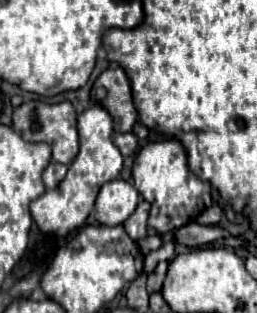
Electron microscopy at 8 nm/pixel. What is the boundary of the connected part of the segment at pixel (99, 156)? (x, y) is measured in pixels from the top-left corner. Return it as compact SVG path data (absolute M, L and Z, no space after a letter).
M92 104L78 116L78 136L80 136L80 152L76 160L70 164L66 178L60 182L56 190L46 190L44 196L36 198L30 204L32 220L36 222L42 234L66 236L72 230L84 226L90 210L94 208L94 200L98 196L100 186L120 176L122 154L112 142L112 118L102 106Z

